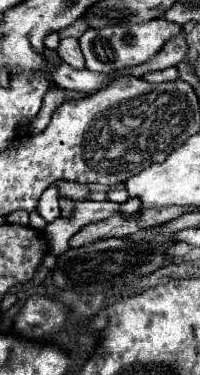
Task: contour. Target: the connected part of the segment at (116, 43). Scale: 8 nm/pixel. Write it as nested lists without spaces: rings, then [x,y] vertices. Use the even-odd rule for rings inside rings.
[[[160,17],[160,19],[152,19],[148,23],[140,23],[140,25],[122,23],[116,27],[88,29],[78,41],[80,41],[80,49],[86,59],[86,69],[98,71],[98,73],[112,73],[112,71],[120,71],[120,69],[128,69],[128,67],[146,63],[152,55],[156,55],[166,45],[166,41],[170,41],[172,37],[182,35],[182,33],[184,33],[182,25]]]

